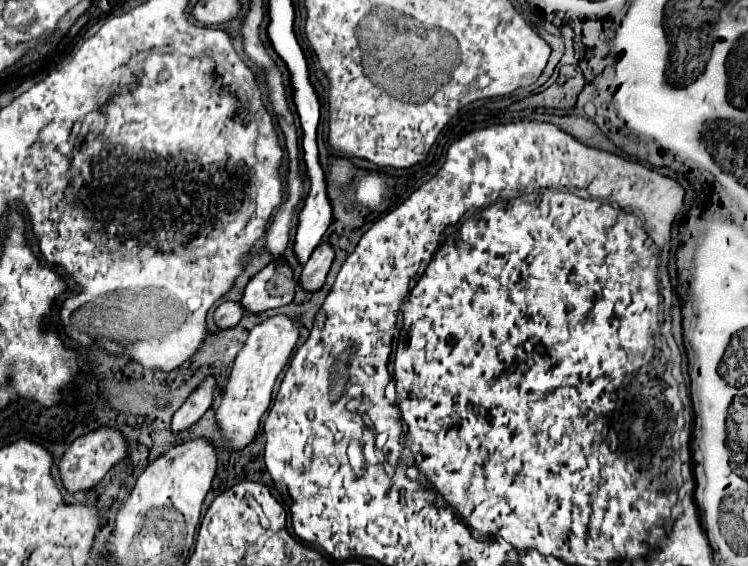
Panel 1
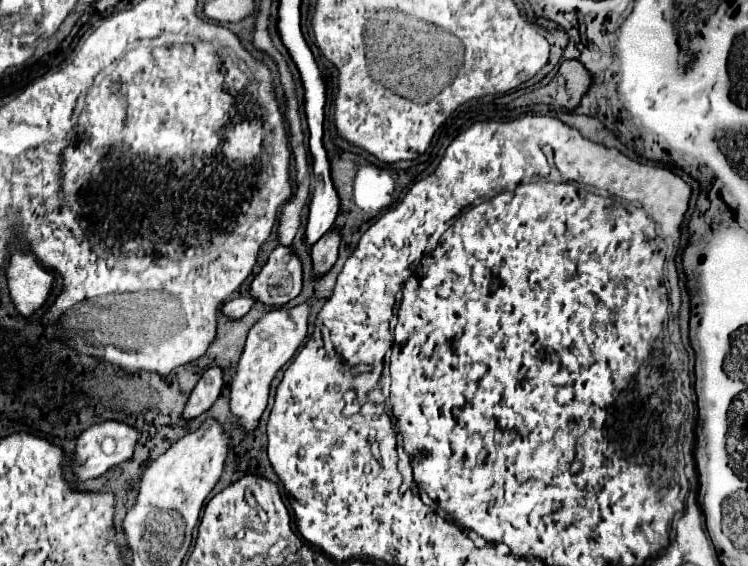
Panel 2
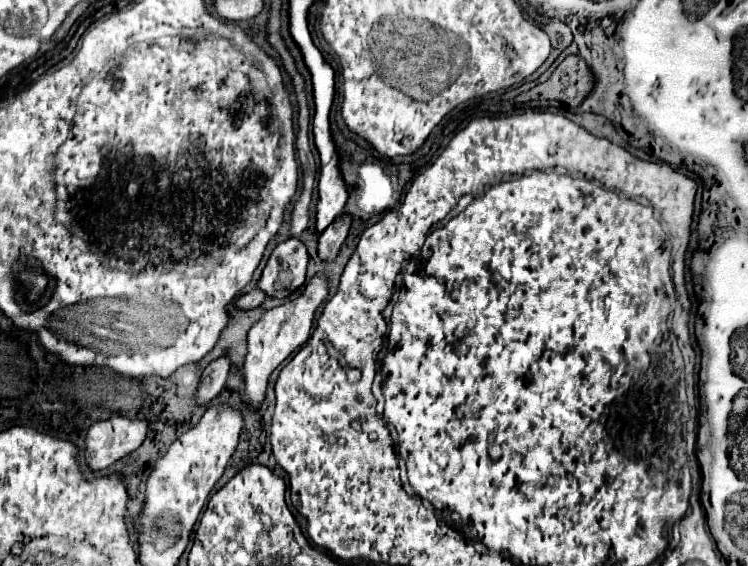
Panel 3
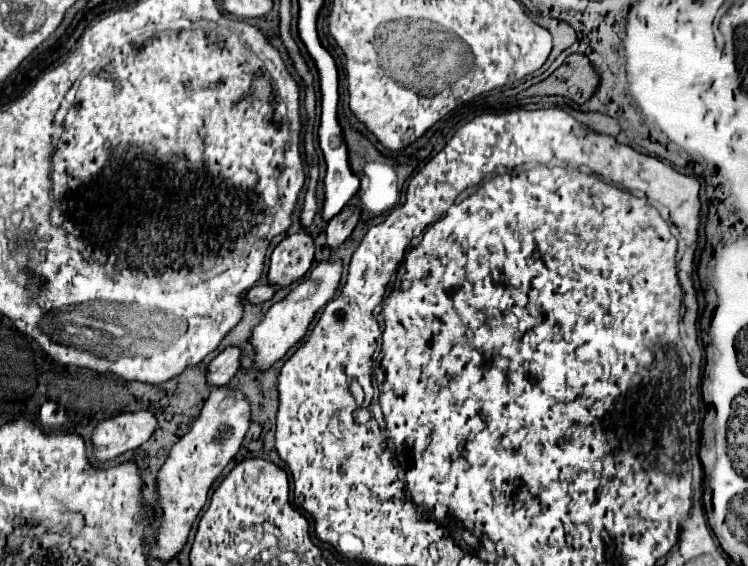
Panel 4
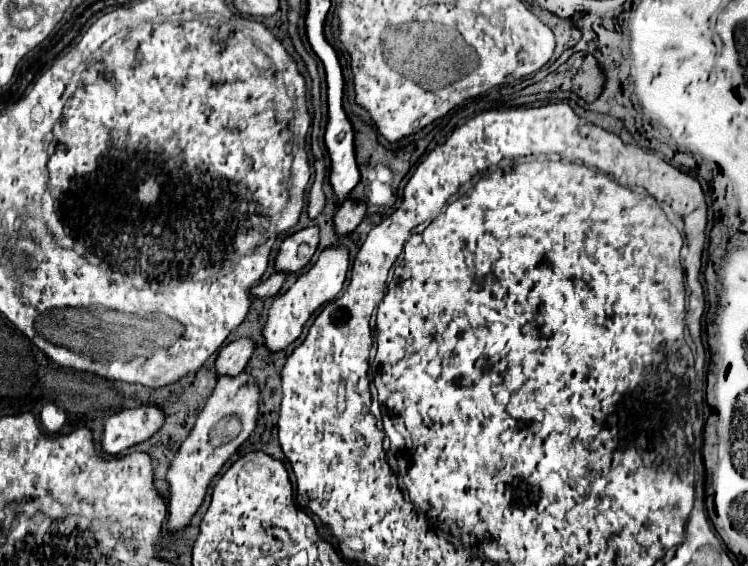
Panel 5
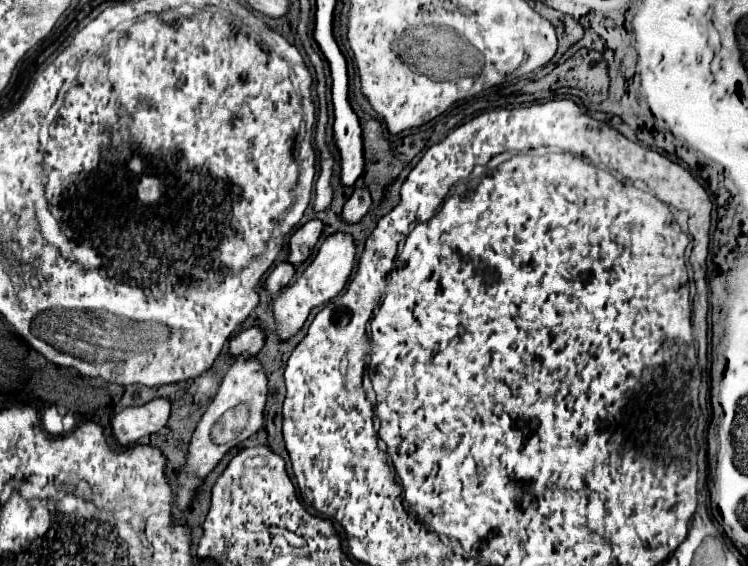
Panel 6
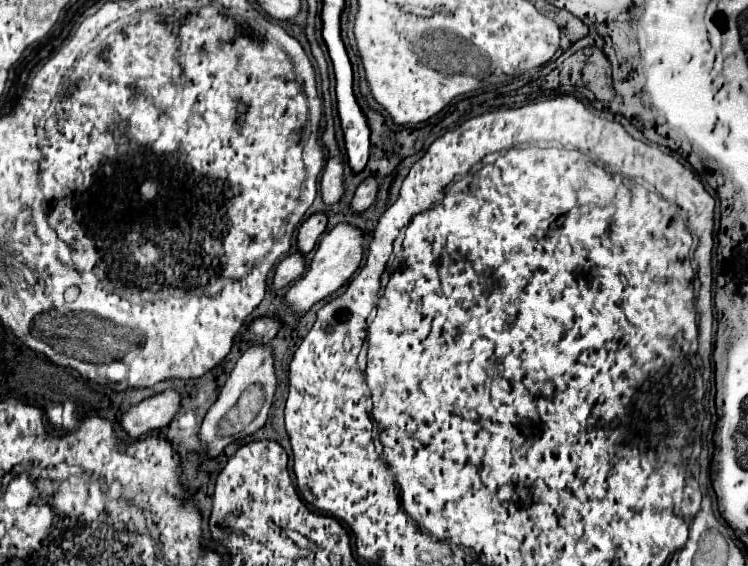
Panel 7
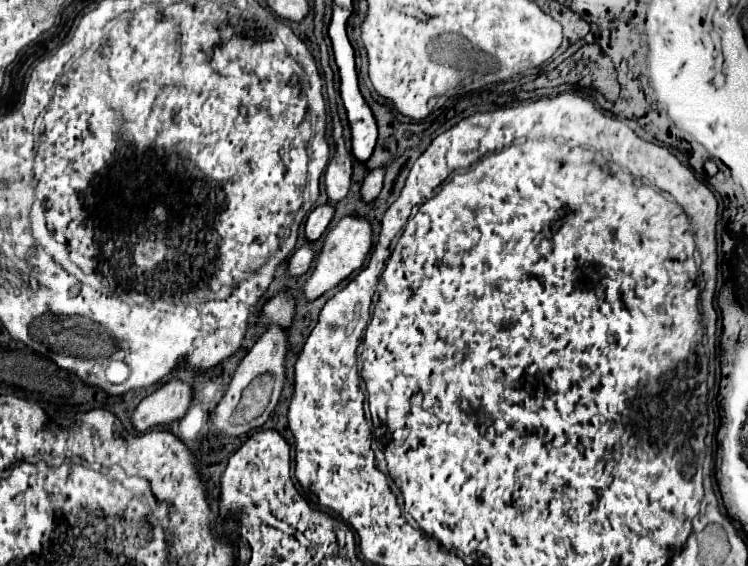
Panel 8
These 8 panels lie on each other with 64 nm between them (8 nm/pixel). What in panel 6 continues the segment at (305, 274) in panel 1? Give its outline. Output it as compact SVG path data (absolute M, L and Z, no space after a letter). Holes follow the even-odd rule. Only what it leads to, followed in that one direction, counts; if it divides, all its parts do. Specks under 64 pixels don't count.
M358 188L354 190L354 194L346 200L344 208L342 208L342 220L346 224L356 224L364 218L364 214L368 212L372 204L372 198L370 198L370 190L368 188Z

